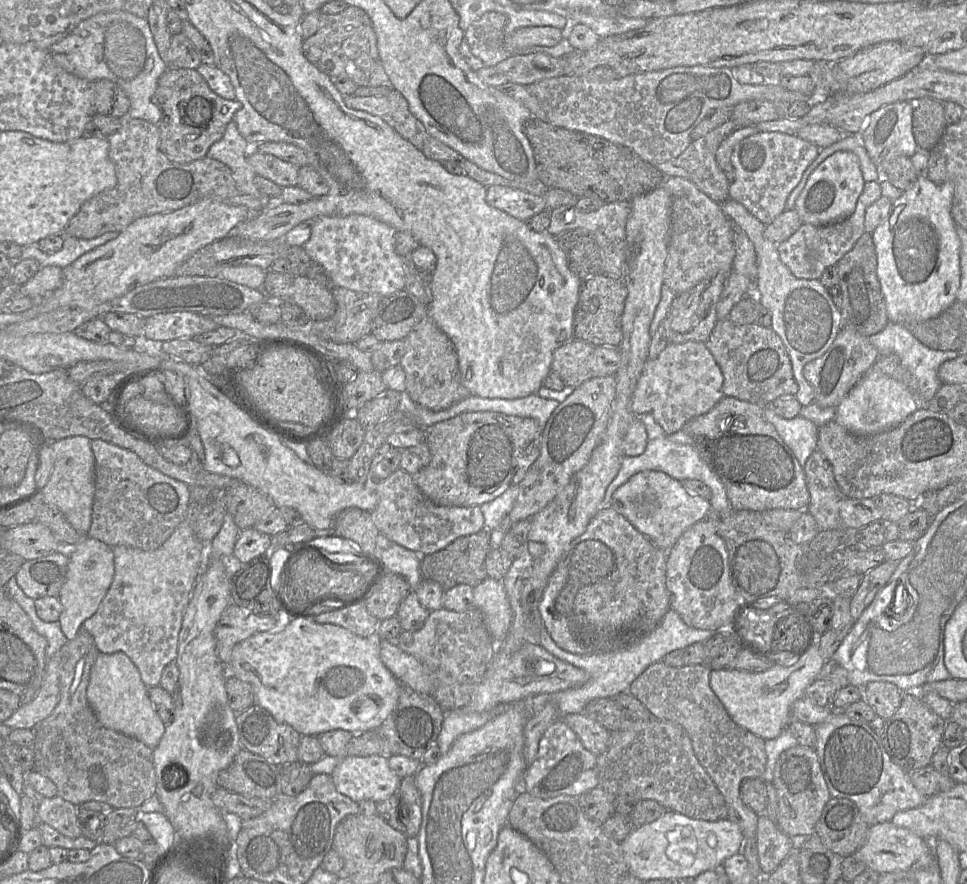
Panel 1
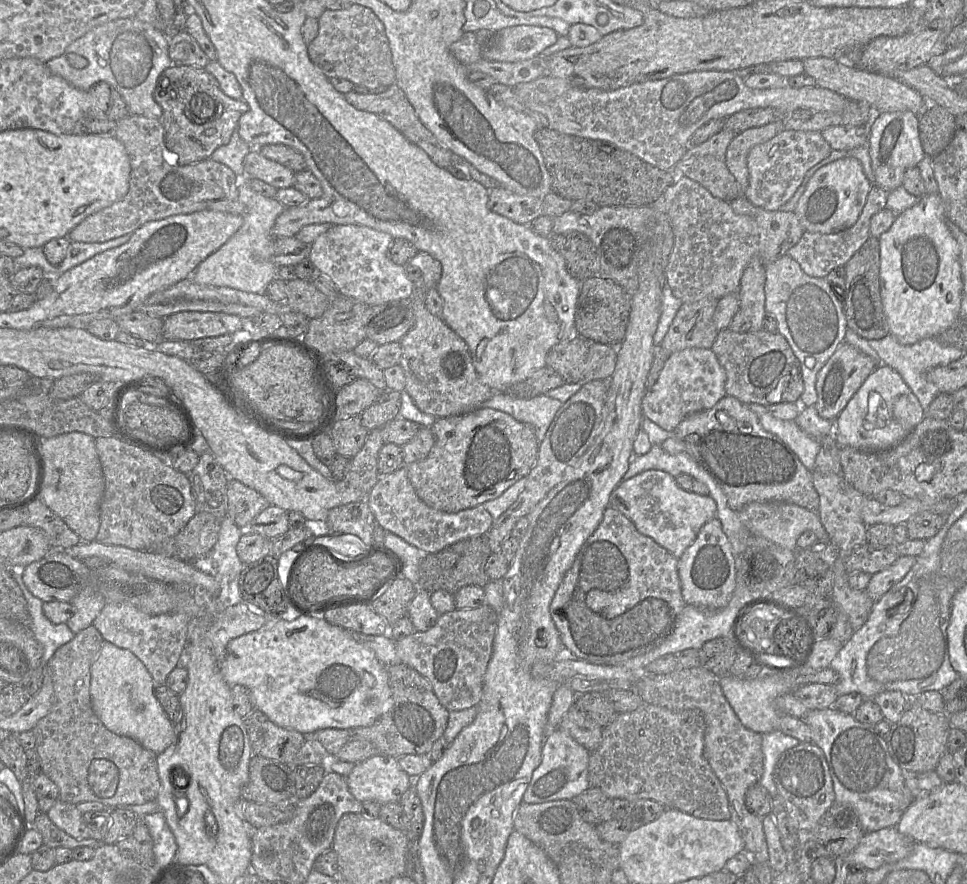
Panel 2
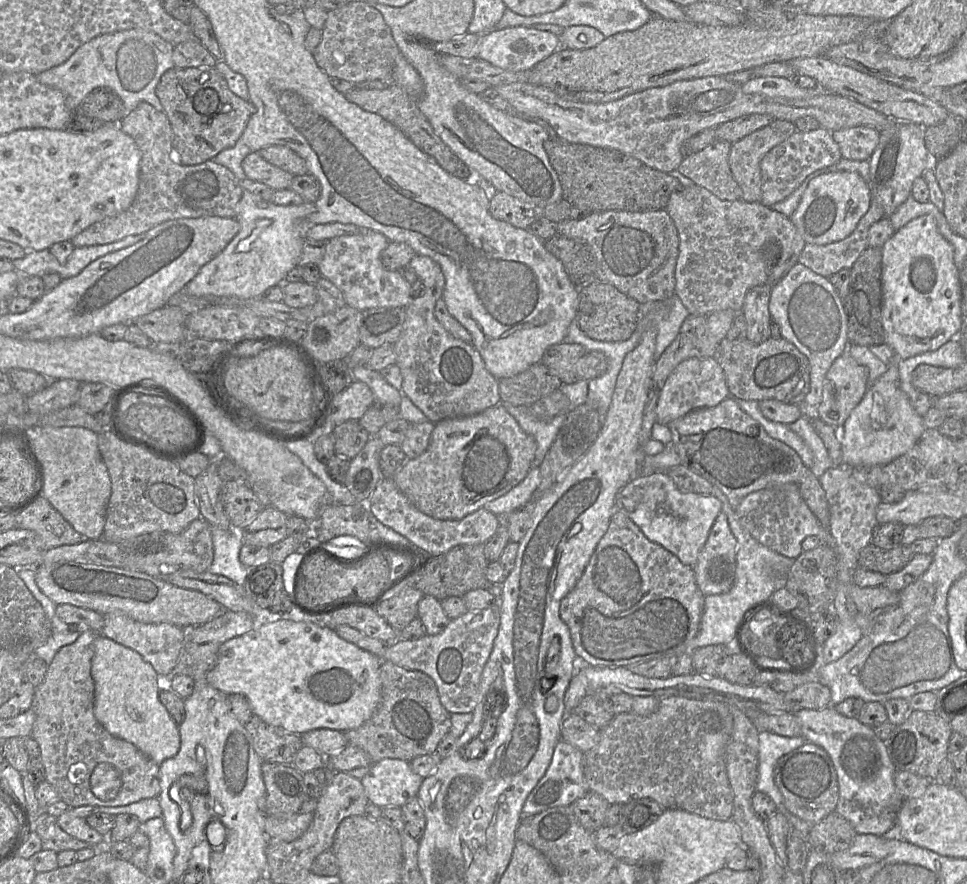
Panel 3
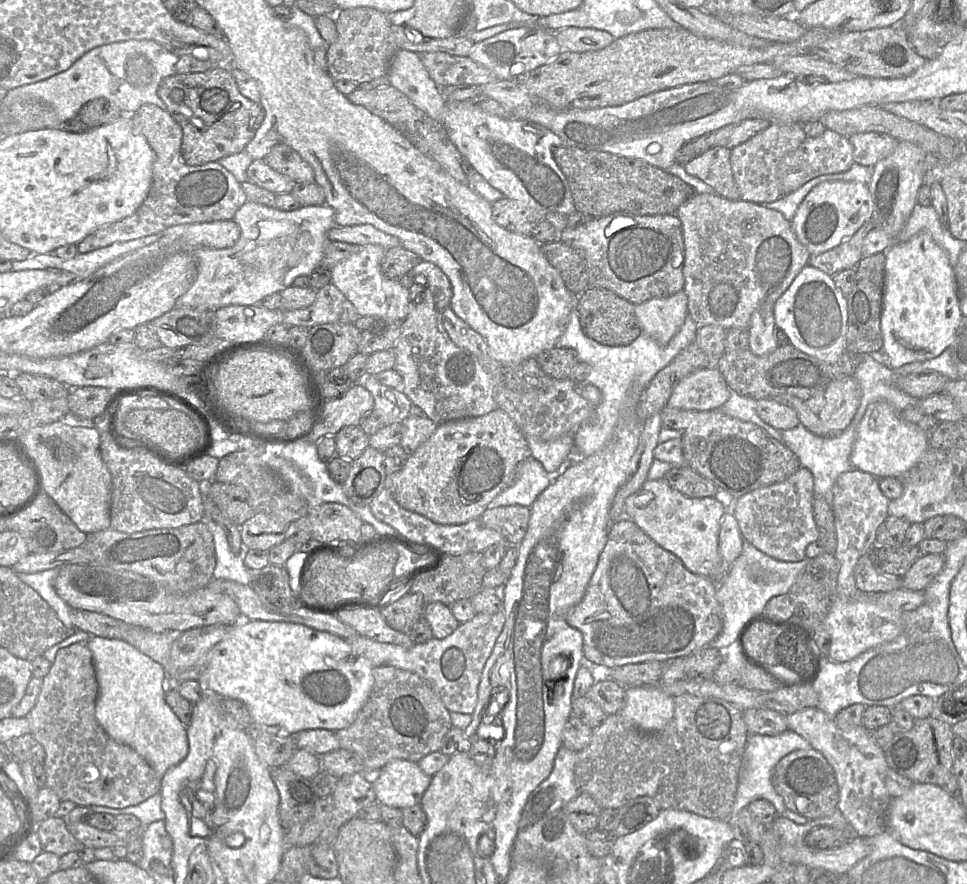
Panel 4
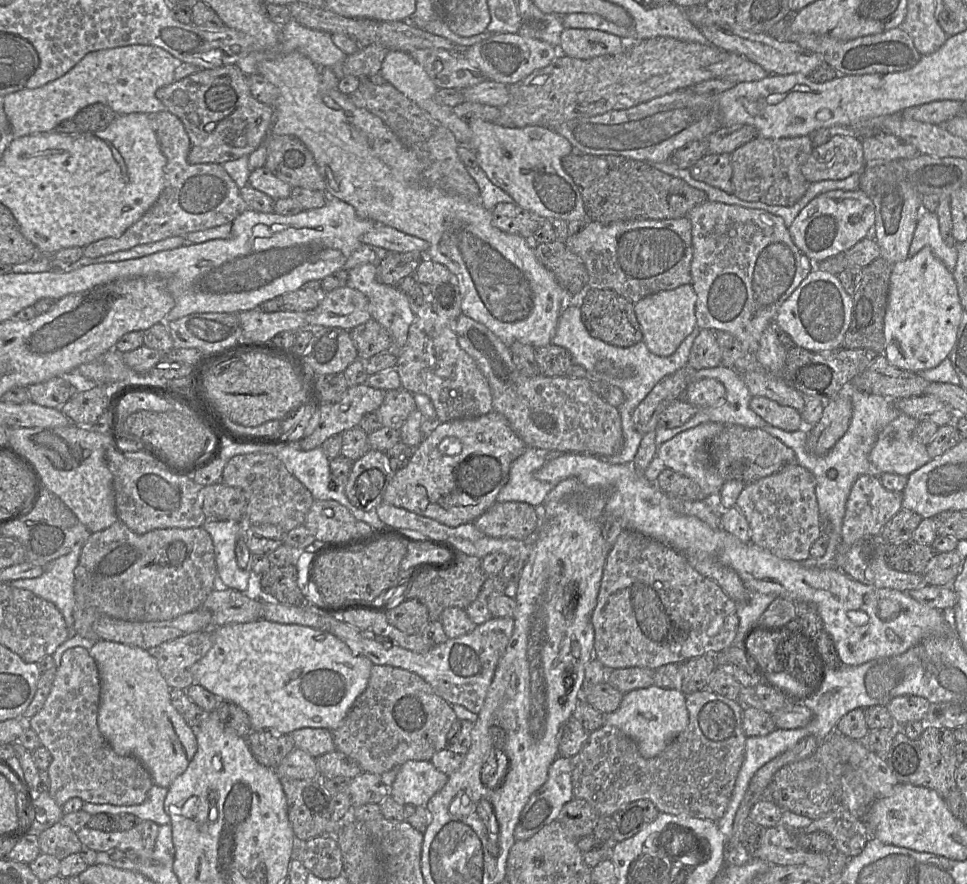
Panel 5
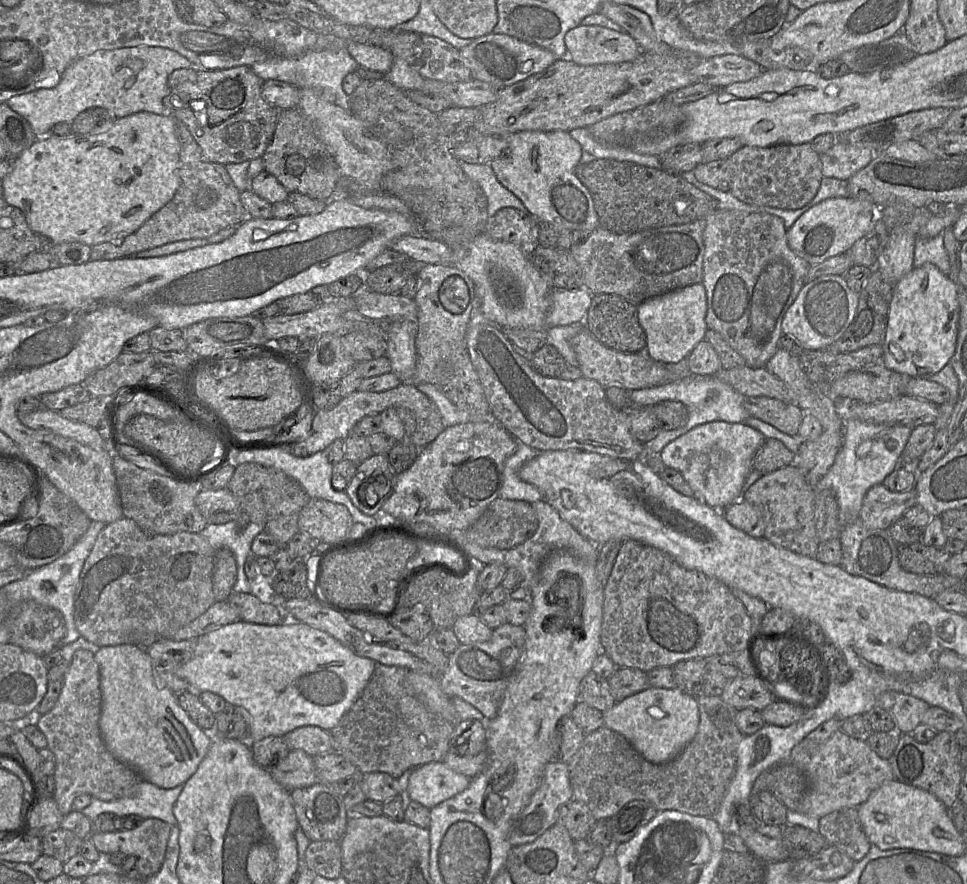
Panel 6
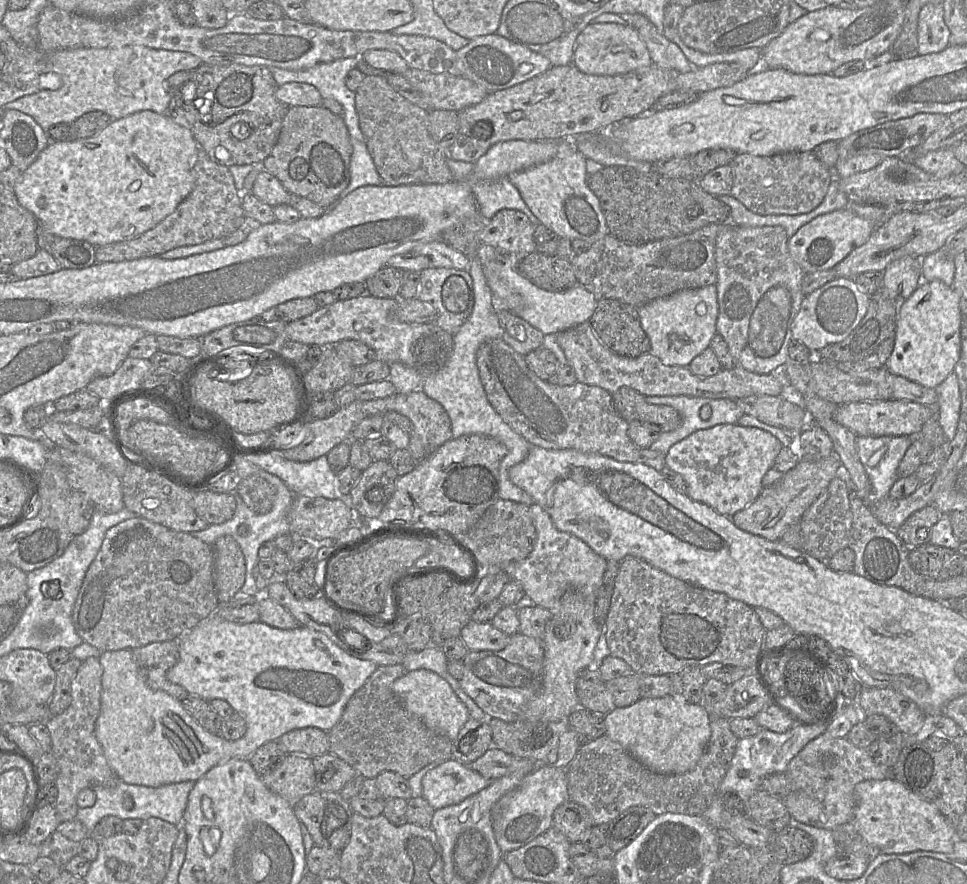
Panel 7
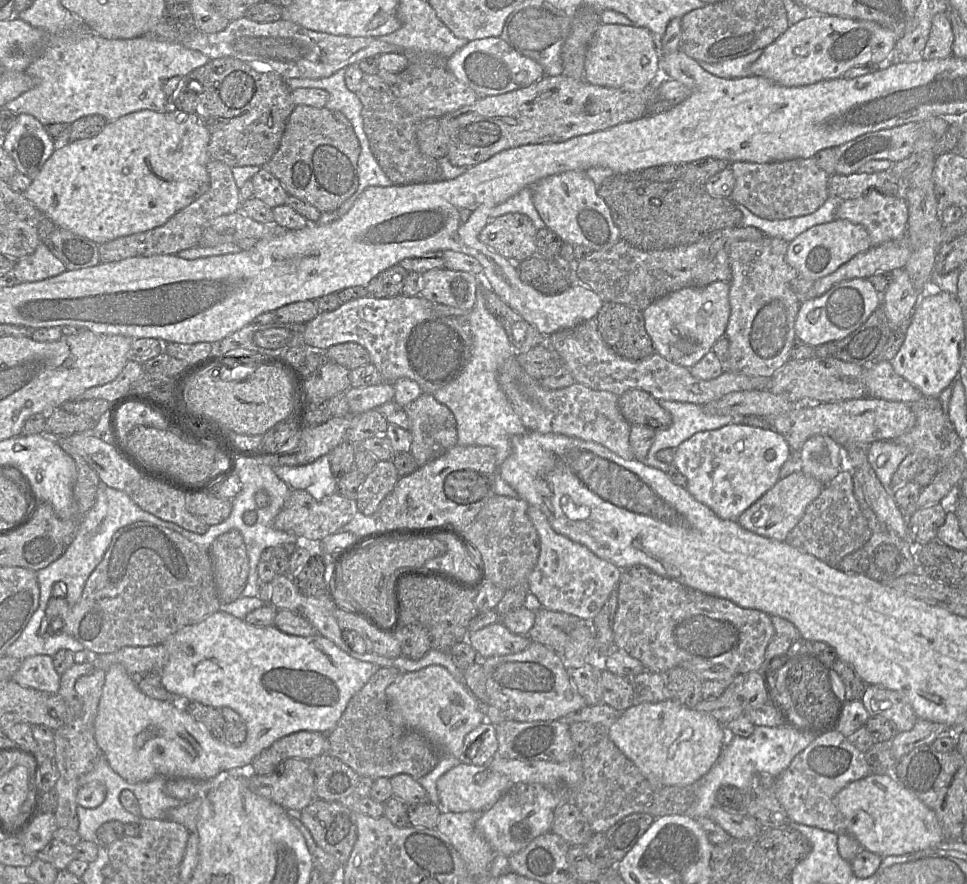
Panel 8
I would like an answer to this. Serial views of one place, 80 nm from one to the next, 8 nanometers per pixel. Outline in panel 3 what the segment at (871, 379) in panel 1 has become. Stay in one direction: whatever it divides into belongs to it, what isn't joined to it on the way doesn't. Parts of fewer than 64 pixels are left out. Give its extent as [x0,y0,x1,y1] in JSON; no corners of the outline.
[842,363,926,468]

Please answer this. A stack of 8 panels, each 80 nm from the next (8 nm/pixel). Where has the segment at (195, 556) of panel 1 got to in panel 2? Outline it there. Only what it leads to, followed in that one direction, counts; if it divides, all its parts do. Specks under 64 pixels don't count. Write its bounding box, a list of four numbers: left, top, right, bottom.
[92,603,190,685]

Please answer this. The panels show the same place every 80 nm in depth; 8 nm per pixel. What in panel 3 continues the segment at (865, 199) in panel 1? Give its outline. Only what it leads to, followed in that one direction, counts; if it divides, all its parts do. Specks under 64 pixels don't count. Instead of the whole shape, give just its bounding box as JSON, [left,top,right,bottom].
[798,199,883,278]

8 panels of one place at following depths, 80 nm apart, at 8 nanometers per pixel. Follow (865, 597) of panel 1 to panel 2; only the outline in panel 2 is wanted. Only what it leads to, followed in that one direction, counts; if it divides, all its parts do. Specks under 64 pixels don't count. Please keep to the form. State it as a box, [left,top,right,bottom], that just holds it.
[865,555,916,601]

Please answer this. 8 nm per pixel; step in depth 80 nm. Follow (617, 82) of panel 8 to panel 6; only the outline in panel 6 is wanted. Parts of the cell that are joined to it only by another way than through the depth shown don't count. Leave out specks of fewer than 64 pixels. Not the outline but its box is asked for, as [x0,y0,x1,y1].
[565,25,642,66]

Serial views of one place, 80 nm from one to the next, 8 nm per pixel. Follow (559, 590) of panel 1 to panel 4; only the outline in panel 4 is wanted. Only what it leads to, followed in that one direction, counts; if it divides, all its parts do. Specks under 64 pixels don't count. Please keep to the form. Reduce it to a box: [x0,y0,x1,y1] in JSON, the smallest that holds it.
[566,517,723,669]

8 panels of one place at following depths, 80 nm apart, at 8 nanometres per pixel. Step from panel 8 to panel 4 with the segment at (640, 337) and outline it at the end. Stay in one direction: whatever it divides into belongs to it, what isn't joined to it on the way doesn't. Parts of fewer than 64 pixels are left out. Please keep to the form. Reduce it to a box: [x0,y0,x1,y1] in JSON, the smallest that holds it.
[576,287,641,346]

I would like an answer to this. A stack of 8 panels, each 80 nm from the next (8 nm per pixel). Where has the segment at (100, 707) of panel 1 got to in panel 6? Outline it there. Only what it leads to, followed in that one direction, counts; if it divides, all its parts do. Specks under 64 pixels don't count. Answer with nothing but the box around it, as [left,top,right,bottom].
[94,644,212,789]

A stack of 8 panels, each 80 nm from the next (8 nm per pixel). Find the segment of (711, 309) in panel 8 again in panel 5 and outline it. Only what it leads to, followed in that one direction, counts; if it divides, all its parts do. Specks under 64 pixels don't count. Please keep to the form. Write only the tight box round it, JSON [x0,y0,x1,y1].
[634,284,698,357]

